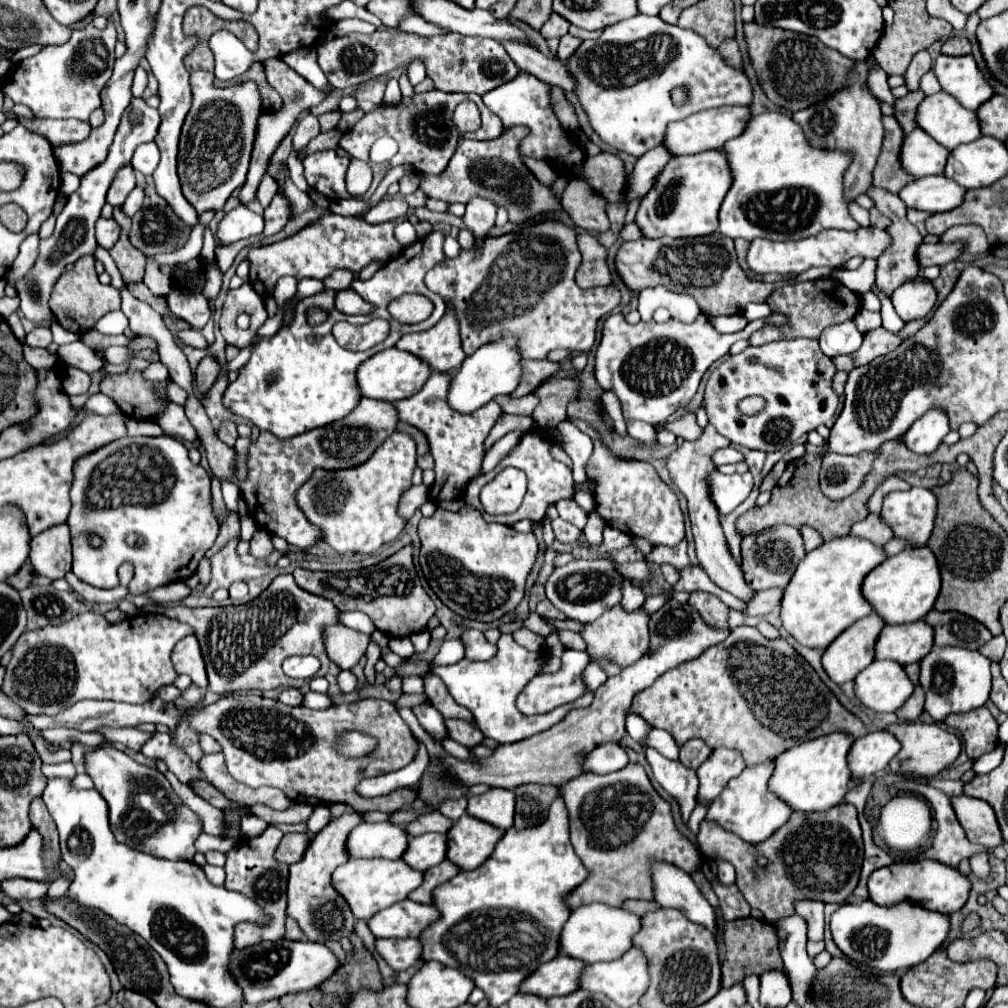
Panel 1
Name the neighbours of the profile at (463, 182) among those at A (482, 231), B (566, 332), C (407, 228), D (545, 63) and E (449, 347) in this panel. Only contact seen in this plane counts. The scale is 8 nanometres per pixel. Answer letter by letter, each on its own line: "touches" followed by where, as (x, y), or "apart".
A: touches (484, 199)
B: touches (528, 223)
C: apart
D: apart
E: apart

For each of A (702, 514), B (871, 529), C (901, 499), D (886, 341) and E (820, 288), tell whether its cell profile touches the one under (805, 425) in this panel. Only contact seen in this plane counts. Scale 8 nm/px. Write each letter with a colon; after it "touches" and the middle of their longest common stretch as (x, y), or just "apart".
A: touches (718, 432)
B: apart
C: apart
D: touches (833, 364)
E: touches (783, 339)

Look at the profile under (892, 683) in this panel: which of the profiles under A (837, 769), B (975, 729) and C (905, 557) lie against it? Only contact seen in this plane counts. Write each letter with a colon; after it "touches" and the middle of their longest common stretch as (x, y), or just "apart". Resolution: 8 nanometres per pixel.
A: apart
B: apart
C: apart

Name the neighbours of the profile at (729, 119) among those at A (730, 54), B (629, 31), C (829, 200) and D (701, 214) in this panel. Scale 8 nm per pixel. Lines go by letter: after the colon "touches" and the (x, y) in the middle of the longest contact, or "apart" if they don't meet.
A: apart
B: touches (699, 111)
C: touches (737, 135)
D: touches (696, 153)

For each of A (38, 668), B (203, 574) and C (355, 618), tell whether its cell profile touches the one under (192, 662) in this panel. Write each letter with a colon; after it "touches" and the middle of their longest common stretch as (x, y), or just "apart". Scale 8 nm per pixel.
A: touches (172, 650)
B: apart
C: apart

